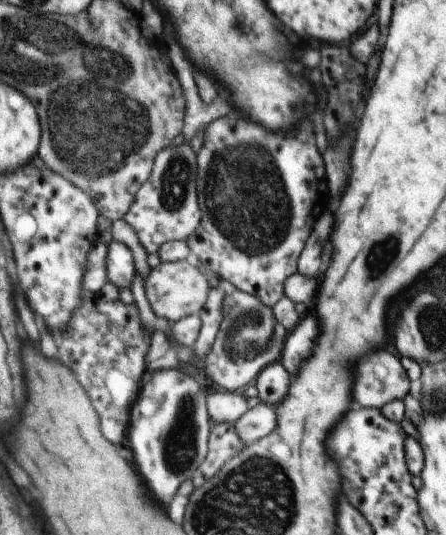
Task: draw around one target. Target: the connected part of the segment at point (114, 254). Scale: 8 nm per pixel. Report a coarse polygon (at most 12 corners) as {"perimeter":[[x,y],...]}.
{"perimeter":[[108,244],[107,281],[118,291],[136,277],[132,251]]}

